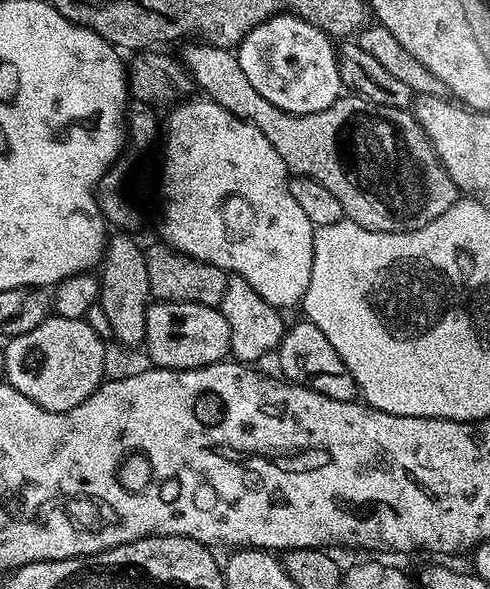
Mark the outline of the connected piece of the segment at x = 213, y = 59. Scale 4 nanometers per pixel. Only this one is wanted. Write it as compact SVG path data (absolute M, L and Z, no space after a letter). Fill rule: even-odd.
M209 43L197 44L186 45L183 47L182 53L180 52L180 60L189 71L190 76L193 77L195 86L201 92L203 89L206 92L203 94L209 100L214 101L217 105L224 107L228 111L232 111L232 115L236 115L240 119L244 119L257 127L264 135L264 139L268 139L268 143L272 143L272 147L276 147L276 155L280 155L280 159L284 159L286 168L291 174L299 177L311 177L320 182L324 187L328 187L328 191L332 191L332 195L336 195L336 199L340 199L340 207L343 214L349 220L355 221L360 227L364 227L368 231L380 231L381 233L407 233L408 231L416 231L420 227L428 227L428 223L432 223L432 219L440 219L440 215L444 215L444 211L448 211L448 207L452 207L460 199L460 191L456 187L456 183L452 183L452 179L442 166L442 160L436 155L436 151L428 139L428 135L420 127L417 116L413 112L397 109L396 106L377 105L360 96L342 95L339 96L338 100L333 101L324 111L316 111L315 113L285 113L280 107L268 103L268 99L264 99L264 95L260 95L260 91L256 91L253 81L248 79L248 75L244 75L244 67L239 63L237 56L231 50L221 49Z

